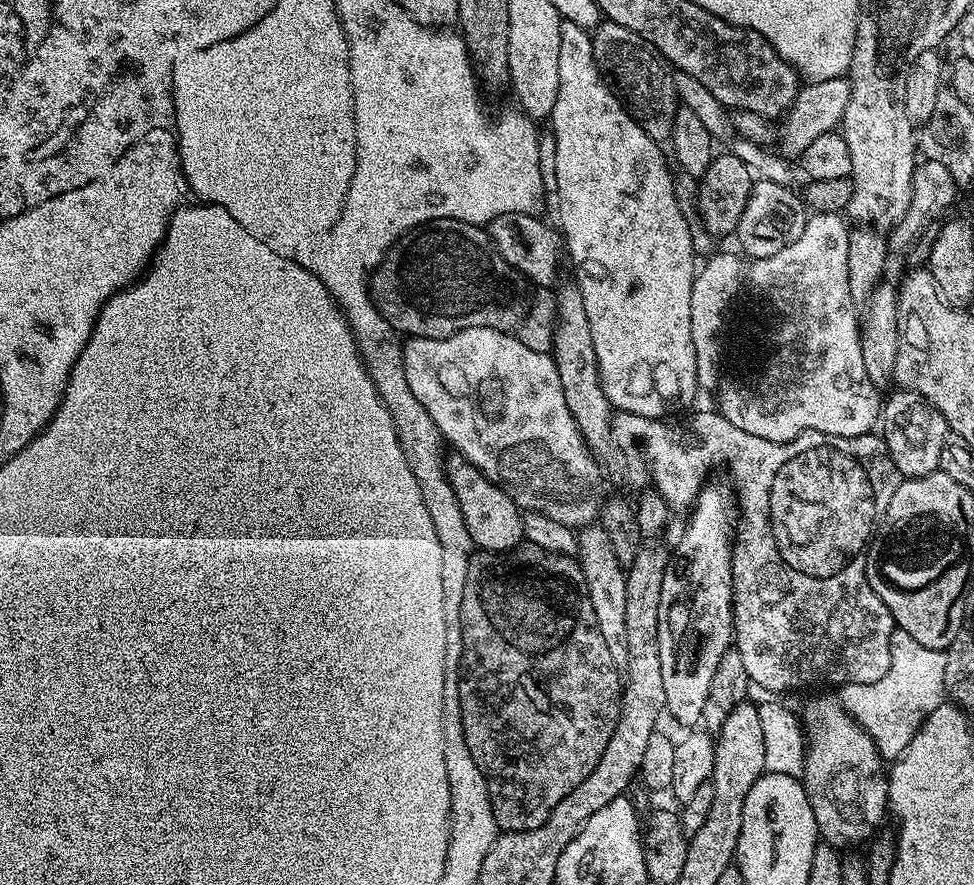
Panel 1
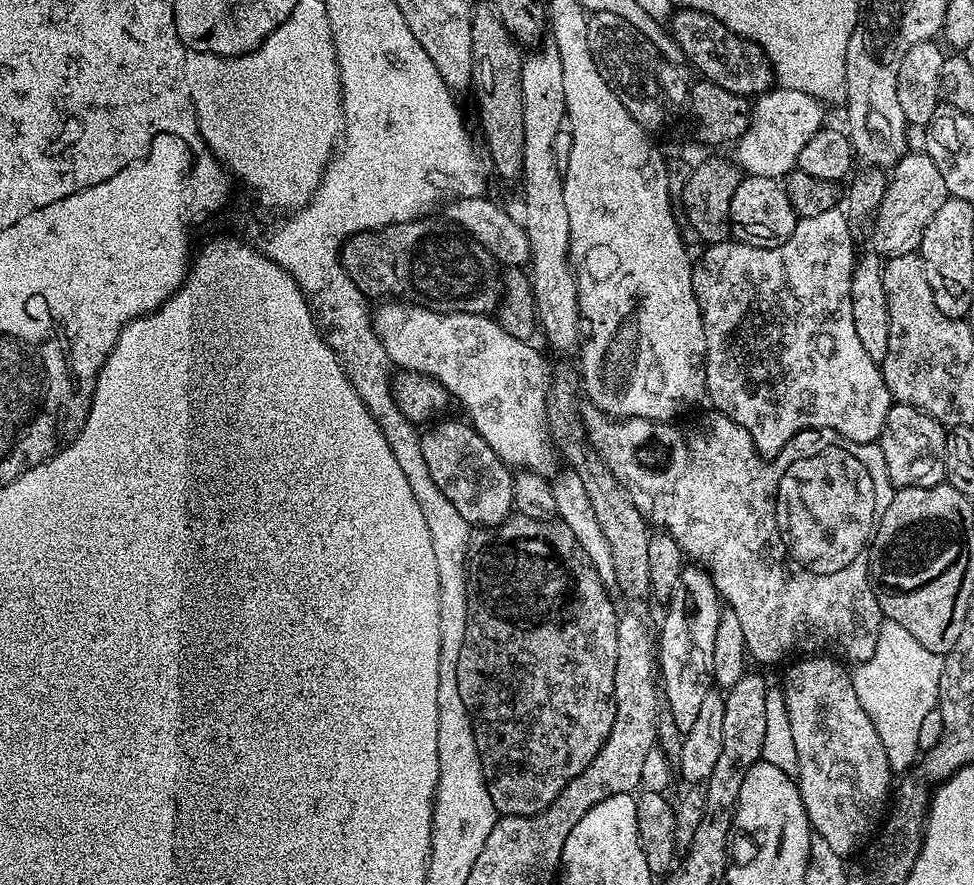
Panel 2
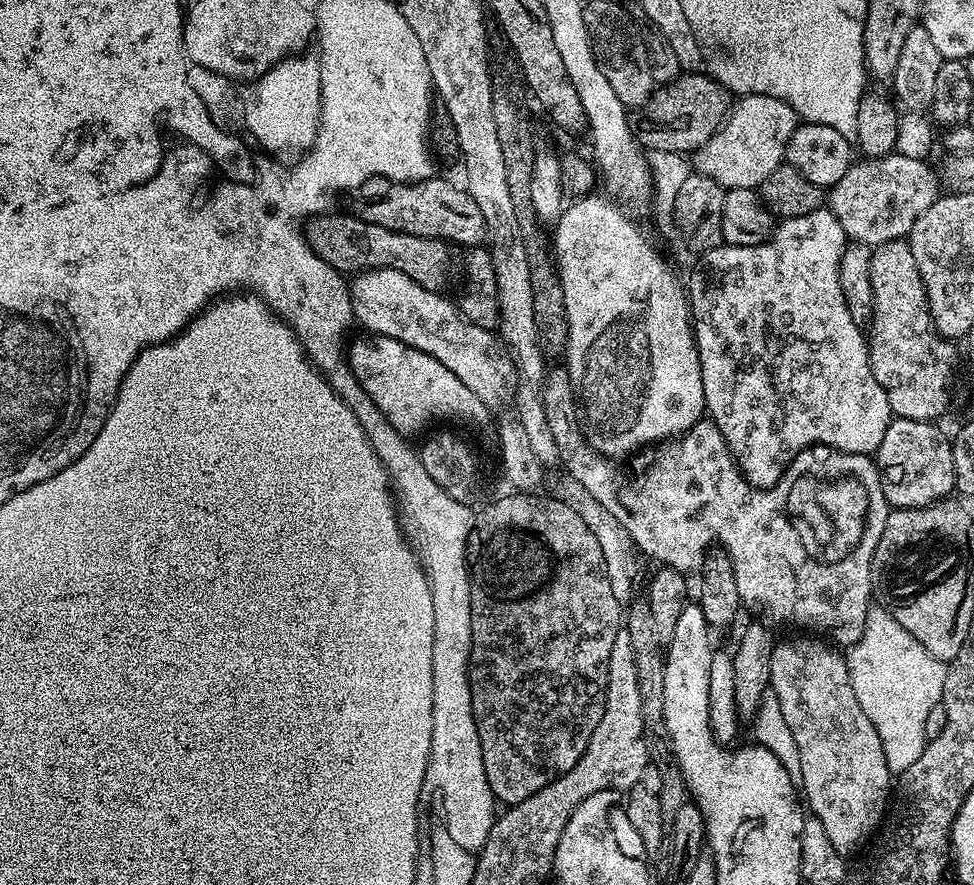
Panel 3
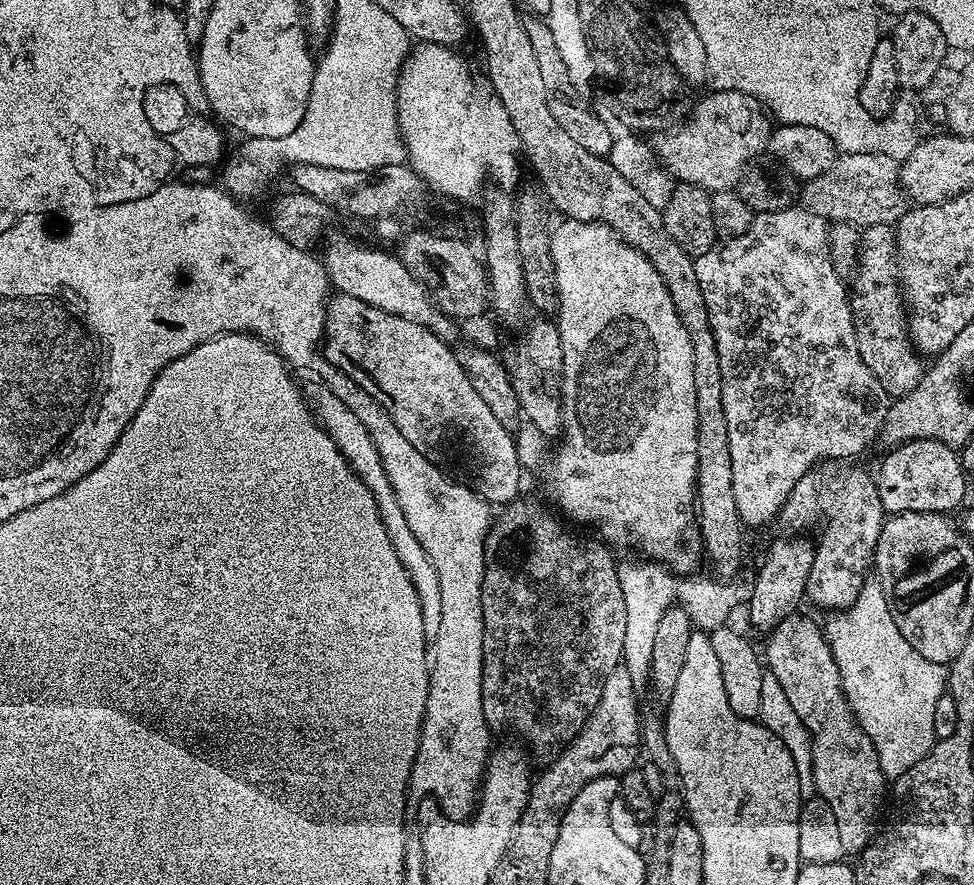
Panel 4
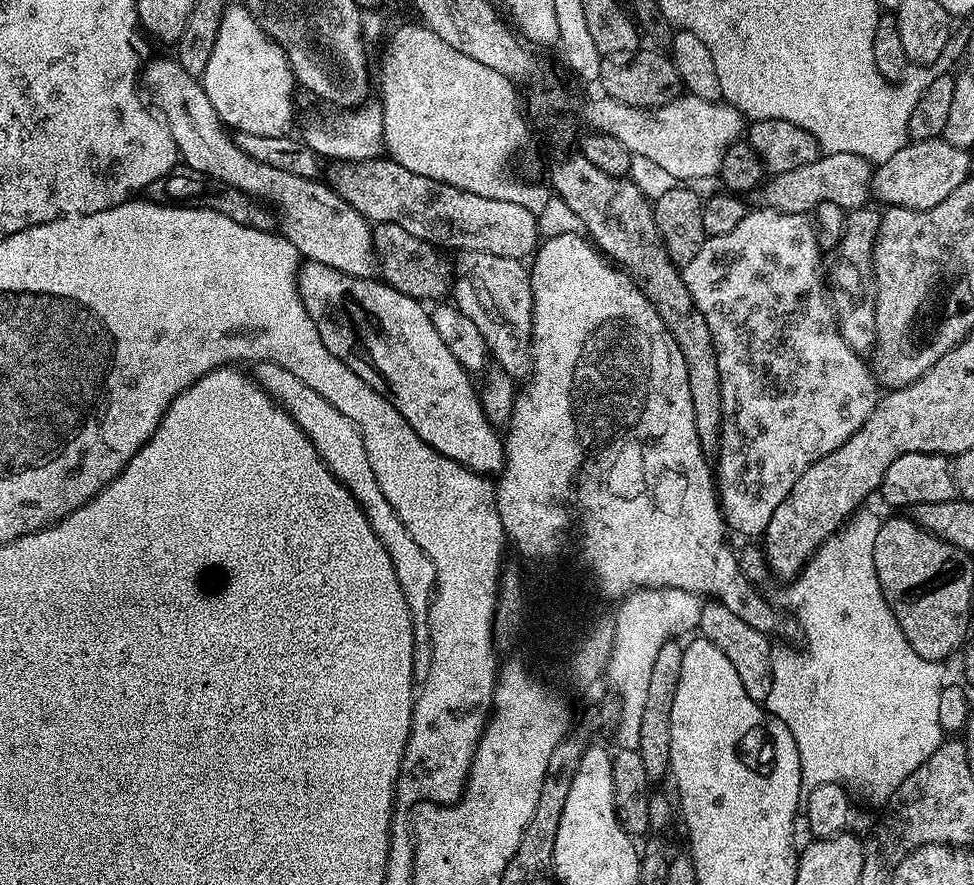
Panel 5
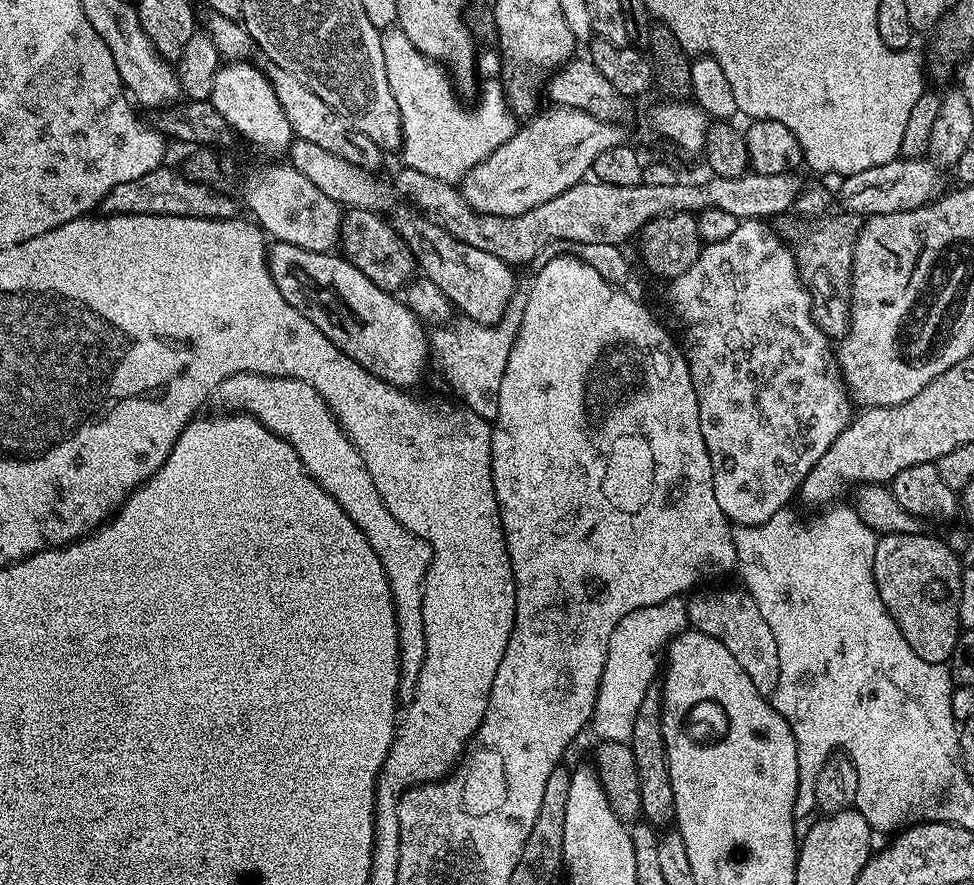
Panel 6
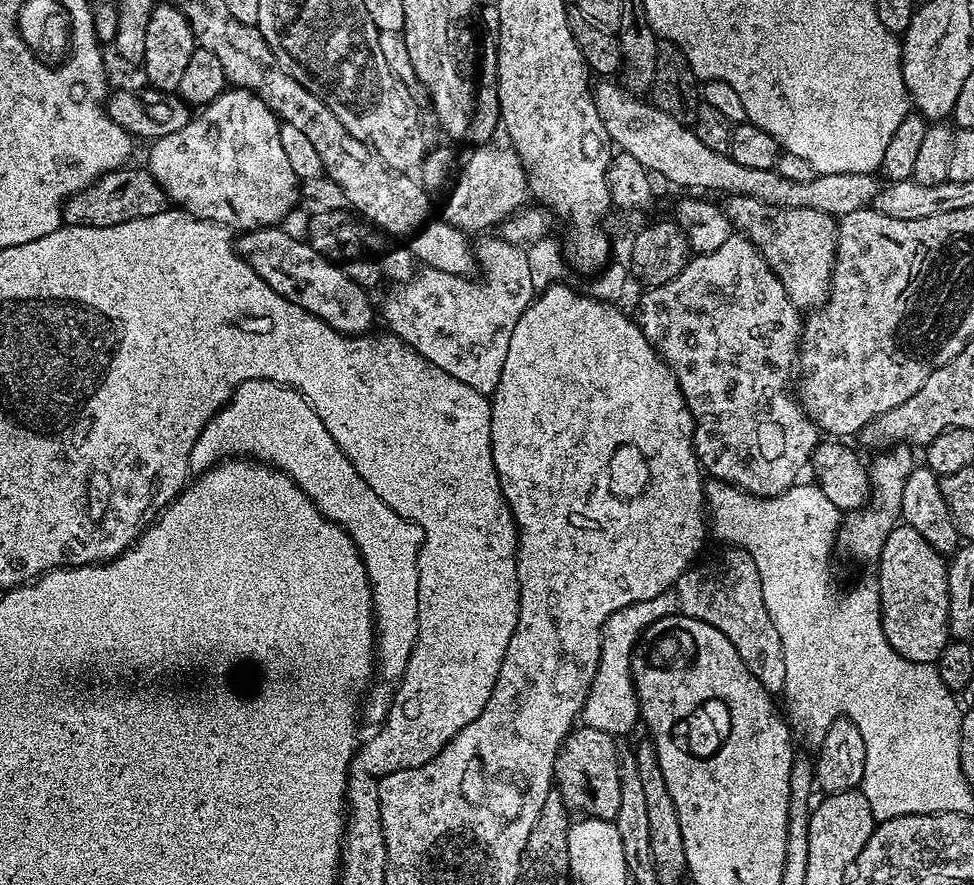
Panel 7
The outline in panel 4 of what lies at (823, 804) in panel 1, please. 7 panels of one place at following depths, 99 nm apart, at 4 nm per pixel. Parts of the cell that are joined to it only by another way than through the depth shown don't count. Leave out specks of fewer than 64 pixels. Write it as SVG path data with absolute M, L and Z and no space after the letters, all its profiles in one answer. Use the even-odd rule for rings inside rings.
M800 615L787 616L772 627L772 631L767 633L768 645L762 648L762 656L771 679L776 680L778 686L782 686L790 706L794 706L794 712L808 728L808 735L812 738L812 787L815 795L825 800L830 810L834 810L834 819L838 822L838 834L842 838L844 853L858 854L871 842L881 823L880 811L883 808L885 811L886 808L886 784L884 788L886 777L884 771L880 769L878 750L874 742L870 742L870 738L864 733L864 727L848 704L840 671L832 648L828 645L825 629L821 625L819 628L810 617Z

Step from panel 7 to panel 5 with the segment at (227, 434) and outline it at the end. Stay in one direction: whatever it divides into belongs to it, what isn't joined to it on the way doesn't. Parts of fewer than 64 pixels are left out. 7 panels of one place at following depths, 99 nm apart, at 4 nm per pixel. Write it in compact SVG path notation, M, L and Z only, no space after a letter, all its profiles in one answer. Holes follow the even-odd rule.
M260 362L255 365L255 383L259 384L279 407L288 412L290 418L301 430L308 435L314 450L318 450L324 465L332 471L334 478L350 494L354 494L356 501L360 503L360 509L366 514L378 542L390 554L394 574L398 574L398 586L406 598L406 606L410 610L412 619L412 633L414 634L414 670L412 671L412 683L419 686L430 678L430 662L432 661L432 643L430 642L430 606L432 598L438 591L438 574L434 570L434 562L426 554L423 544L414 542L410 538L410 530L402 526L402 518L394 514L394 506L386 502L384 488L378 486L376 466L368 457L368 446L360 433L360 426L352 421L352 417L342 414L338 406L334 406L318 390L310 390L306 386L303 376L290 374L288 368L278 366L275 362Z

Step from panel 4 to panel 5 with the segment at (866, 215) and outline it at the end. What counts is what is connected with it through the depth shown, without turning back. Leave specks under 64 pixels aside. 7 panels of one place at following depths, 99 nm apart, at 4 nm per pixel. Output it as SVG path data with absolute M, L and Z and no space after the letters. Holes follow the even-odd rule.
M829 152L810 162L810 166L798 166L798 170L778 172L765 179L758 192L759 203L786 214L815 213L816 207L822 202L834 202L845 210L863 208L870 200L873 171L873 165L858 154Z

